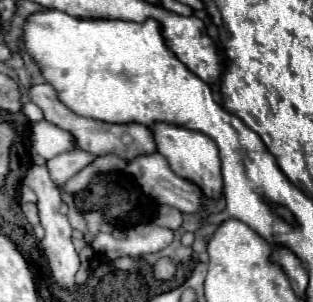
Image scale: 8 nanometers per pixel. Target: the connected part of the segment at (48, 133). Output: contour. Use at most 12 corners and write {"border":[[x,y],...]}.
{"border":[[42,120],[32,128],[30,148],[54,158],[74,148],[70,132]]}

